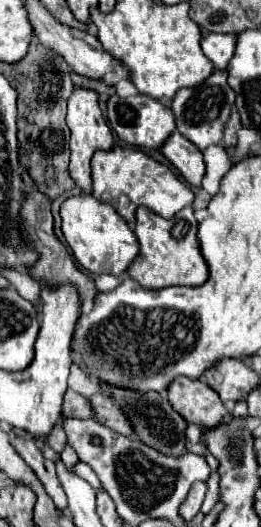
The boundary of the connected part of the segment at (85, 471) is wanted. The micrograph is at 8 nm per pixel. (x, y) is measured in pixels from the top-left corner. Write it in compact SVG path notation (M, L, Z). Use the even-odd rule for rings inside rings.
M77 461L77 463L73 465L73 471L75 471L79 477L83 477L85 481L89 481L89 485L93 485L93 489L95 489L95 491L97 491L97 489L101 489L101 483L99 483L97 475L93 473L93 469L91 469L87 463Z

